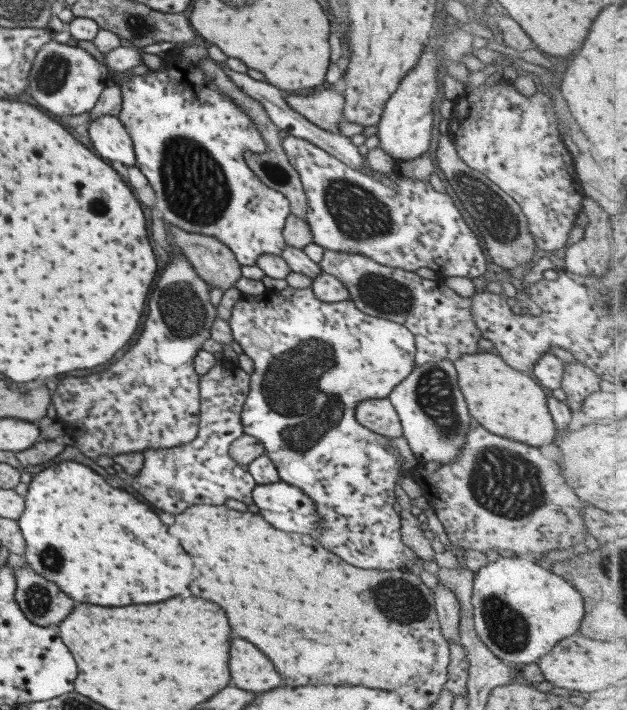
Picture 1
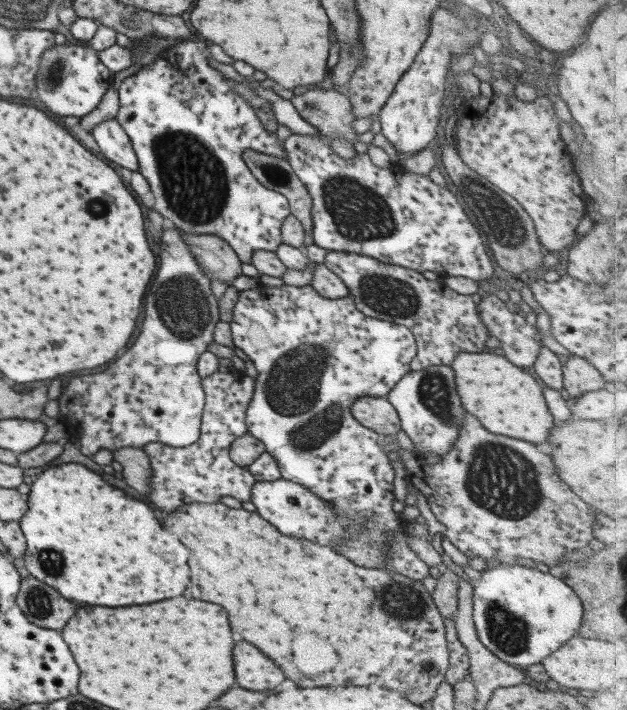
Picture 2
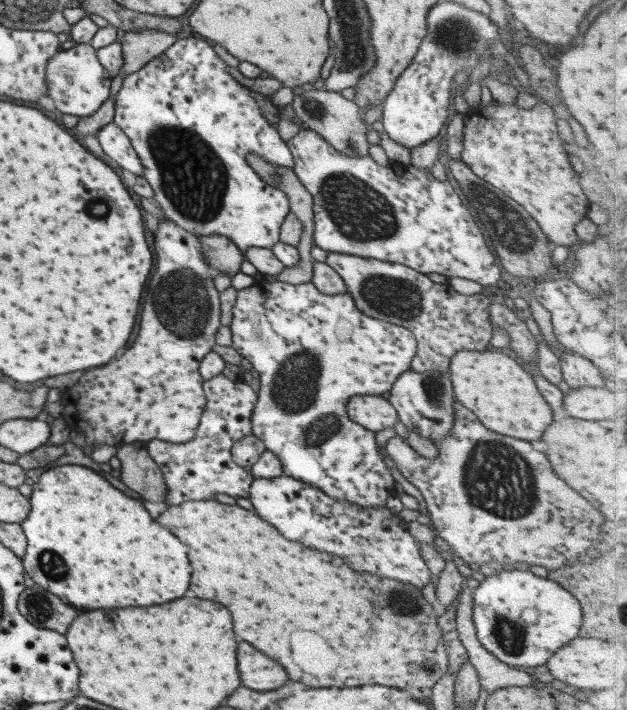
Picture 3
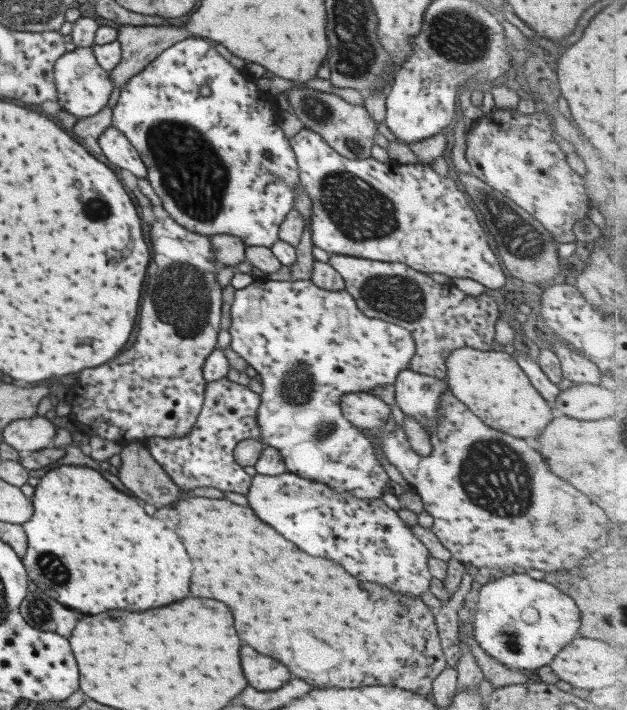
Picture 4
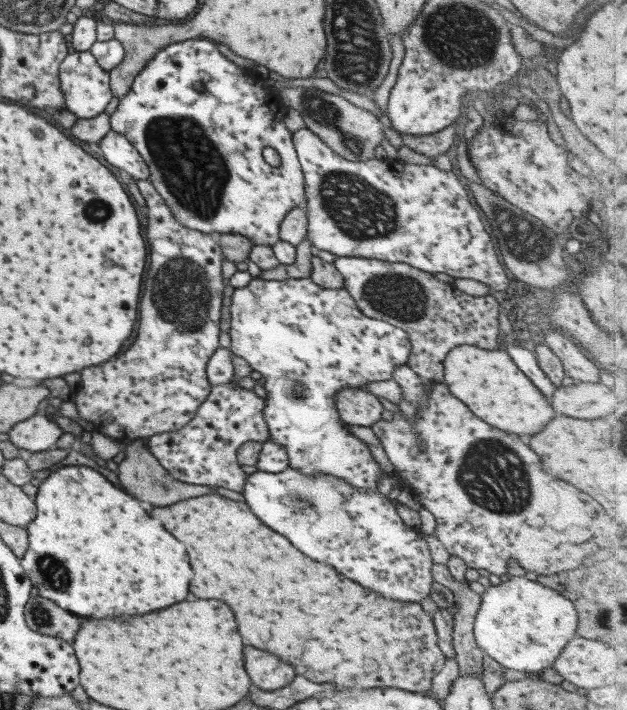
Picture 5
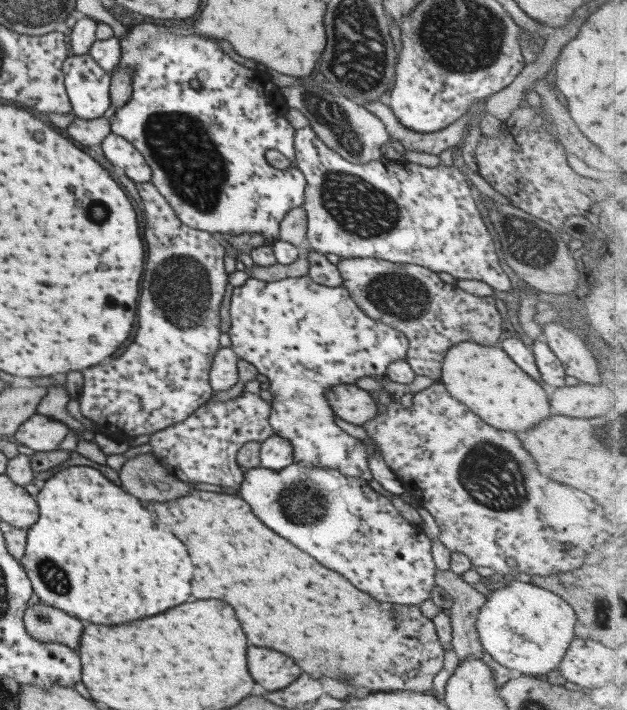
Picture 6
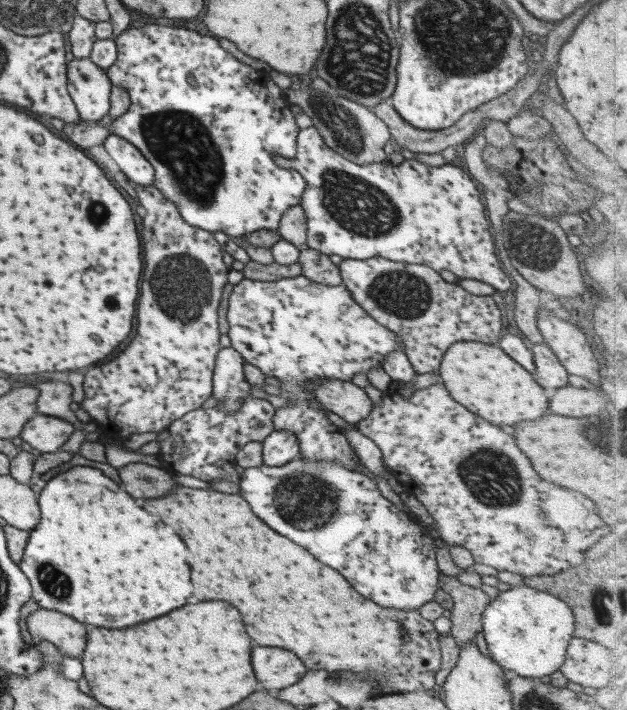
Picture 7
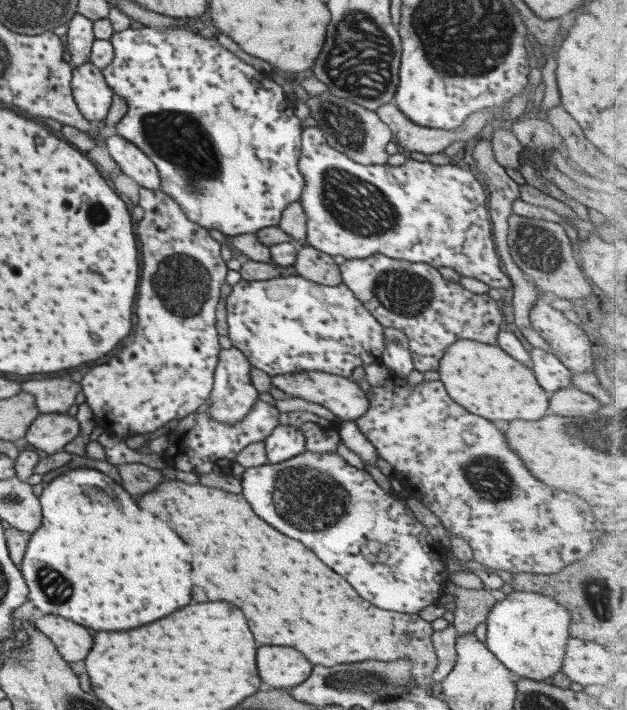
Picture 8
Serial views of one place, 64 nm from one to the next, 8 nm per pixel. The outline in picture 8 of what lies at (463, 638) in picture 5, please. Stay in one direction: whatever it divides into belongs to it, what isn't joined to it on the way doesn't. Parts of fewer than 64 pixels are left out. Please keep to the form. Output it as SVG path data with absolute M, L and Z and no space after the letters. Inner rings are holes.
M448 579L444 582L444 592L451 594L455 602L451 625L455 627L458 636L470 633L477 624L484 622L489 609L496 603L488 590L469 590L455 586Z

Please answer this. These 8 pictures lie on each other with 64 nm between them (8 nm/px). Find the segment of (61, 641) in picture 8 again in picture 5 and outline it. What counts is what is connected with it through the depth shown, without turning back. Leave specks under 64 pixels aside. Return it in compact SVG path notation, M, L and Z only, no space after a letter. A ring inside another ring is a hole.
M35 595L29 597L23 608L27 628L45 636L56 636L70 645L81 620L70 612L64 611L53 600Z

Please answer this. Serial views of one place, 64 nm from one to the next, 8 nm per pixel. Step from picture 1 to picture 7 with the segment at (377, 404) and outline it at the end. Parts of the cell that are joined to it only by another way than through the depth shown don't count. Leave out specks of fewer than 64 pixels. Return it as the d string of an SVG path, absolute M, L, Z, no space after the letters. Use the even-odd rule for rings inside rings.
M317 379L314 383L309 384L313 399L347 423L357 424L369 414L373 406L365 392L351 381Z

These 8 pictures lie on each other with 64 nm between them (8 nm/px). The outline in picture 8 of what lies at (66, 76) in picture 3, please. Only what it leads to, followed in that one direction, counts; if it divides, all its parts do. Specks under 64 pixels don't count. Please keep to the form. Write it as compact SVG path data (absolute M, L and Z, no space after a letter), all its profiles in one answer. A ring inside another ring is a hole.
M94 64L72 66L70 87L74 103L84 120L93 124L103 121L112 101L111 89Z

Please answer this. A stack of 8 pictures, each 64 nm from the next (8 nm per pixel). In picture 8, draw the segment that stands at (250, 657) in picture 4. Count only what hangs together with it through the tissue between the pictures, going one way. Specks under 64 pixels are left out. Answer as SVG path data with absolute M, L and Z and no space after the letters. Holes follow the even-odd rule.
M259 646L255 662L257 672L265 684L286 691L301 684L311 672L311 664L303 660L303 656L299 656L299 652L293 648Z

